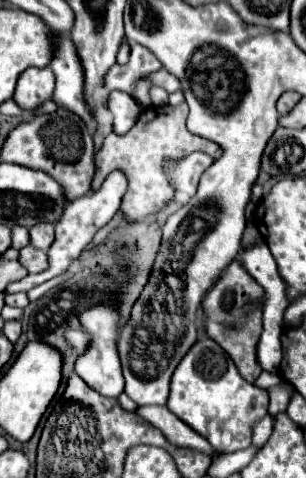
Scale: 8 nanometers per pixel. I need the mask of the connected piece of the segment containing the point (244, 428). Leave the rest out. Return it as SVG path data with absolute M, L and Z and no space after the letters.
M204 336L196 340L174 370L168 408L204 436L216 452L236 452L252 446L254 424L268 414L268 402L266 390L246 382L238 374L232 358L212 338Z

